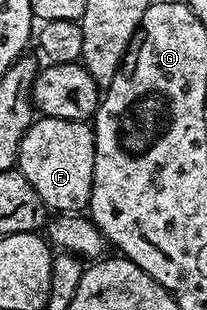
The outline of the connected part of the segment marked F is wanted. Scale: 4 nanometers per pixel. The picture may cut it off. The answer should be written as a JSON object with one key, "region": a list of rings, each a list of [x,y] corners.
{"region":[[[40,117],[20,139],[18,170],[32,182],[38,197],[53,212],[80,213],[92,201],[95,156],[96,132],[87,122]]]}

